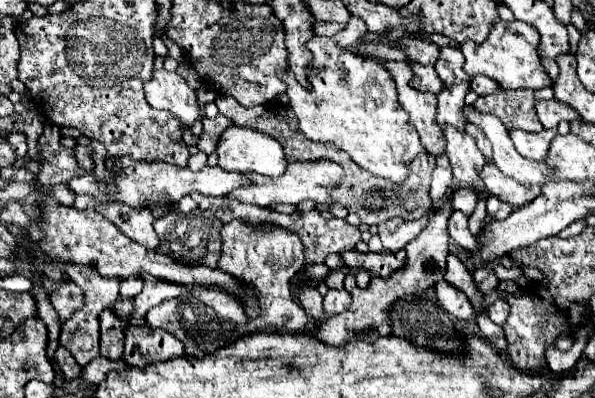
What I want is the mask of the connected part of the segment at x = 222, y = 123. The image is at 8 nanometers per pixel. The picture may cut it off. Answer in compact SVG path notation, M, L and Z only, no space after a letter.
M216 115L214 119L204 117L202 123L204 123L204 133L208 133L212 137L220 137L232 125L232 121L228 117L224 117L224 115Z

